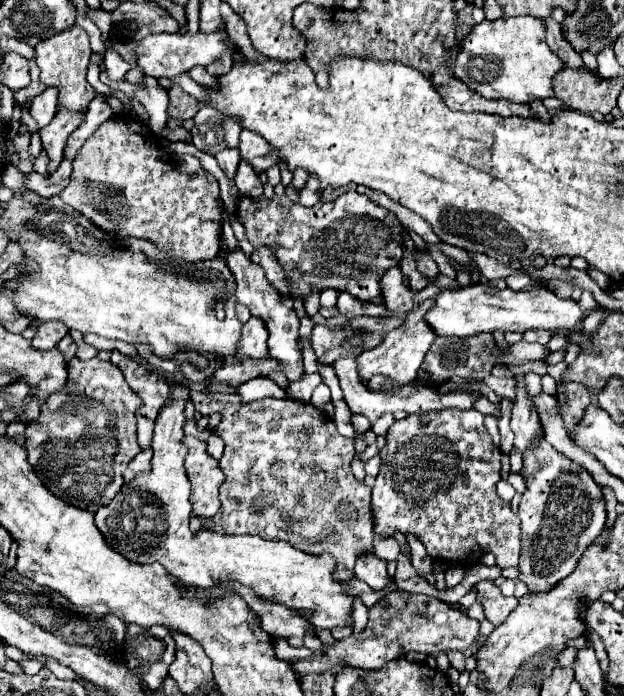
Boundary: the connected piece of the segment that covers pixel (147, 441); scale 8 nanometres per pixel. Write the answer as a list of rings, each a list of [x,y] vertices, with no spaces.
[[[112,352],[110,358],[112,364],[120,368],[120,372],[126,378],[126,384],[142,398],[142,406],[136,412],[138,418],[138,444],[140,450],[146,450],[152,446],[152,432],[154,422],[160,412],[160,408],[168,402],[168,384],[164,378],[158,376],[156,370],[146,366],[144,362],[136,362],[126,354]]]

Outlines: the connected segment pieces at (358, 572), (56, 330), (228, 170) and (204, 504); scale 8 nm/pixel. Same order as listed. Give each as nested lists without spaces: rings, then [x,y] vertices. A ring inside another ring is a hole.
[[[366,552],[360,556],[360,560],[356,558],[354,564],[354,576],[362,582],[366,582],[370,588],[374,590],[382,590],[386,584],[394,582],[388,574],[386,574],[386,560],[378,558],[374,552]]]
[[[40,322],[38,332],[32,338],[32,348],[36,348],[36,350],[52,350],[60,342],[60,338],[64,338],[66,334],[68,334],[68,328],[64,328],[64,324]]]
[[[222,150],[222,152],[216,156],[216,160],[218,160],[220,168],[224,170],[224,174],[226,174],[228,178],[234,178],[236,168],[238,168],[238,162],[240,162],[240,158],[236,156],[236,150]]]
[[[186,436],[184,444],[188,446],[184,468],[192,484],[192,512],[202,518],[212,518],[220,510],[218,488],[224,482],[224,474],[218,462],[206,452],[206,442]]]

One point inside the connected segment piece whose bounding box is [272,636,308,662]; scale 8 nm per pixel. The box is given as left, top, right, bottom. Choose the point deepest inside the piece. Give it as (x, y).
(284, 651)

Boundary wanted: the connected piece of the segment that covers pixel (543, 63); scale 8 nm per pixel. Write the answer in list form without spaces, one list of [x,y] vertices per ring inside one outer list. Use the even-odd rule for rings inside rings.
[[[520,16],[520,18],[500,18],[500,20],[484,20],[472,28],[472,32],[458,44],[456,60],[452,62],[452,76],[464,82],[470,90],[482,94],[484,98],[506,98],[520,104],[530,104],[532,100],[544,100],[554,96],[552,78],[564,66],[564,62],[548,48],[546,44],[546,28],[540,18]]]

